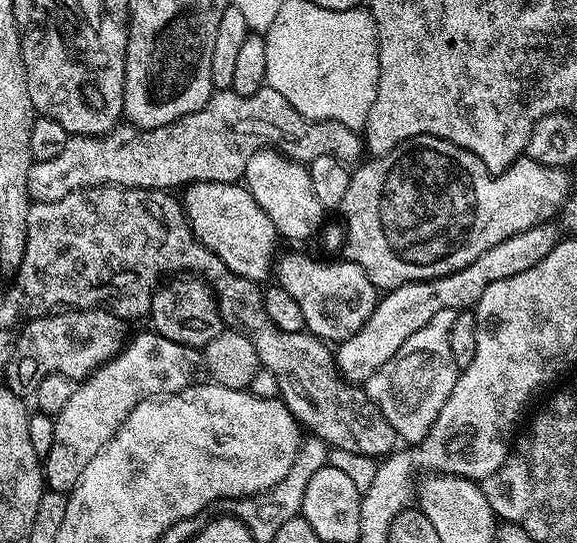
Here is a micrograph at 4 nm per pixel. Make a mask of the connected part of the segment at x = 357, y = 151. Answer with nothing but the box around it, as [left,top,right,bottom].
[28,85,364,202]

